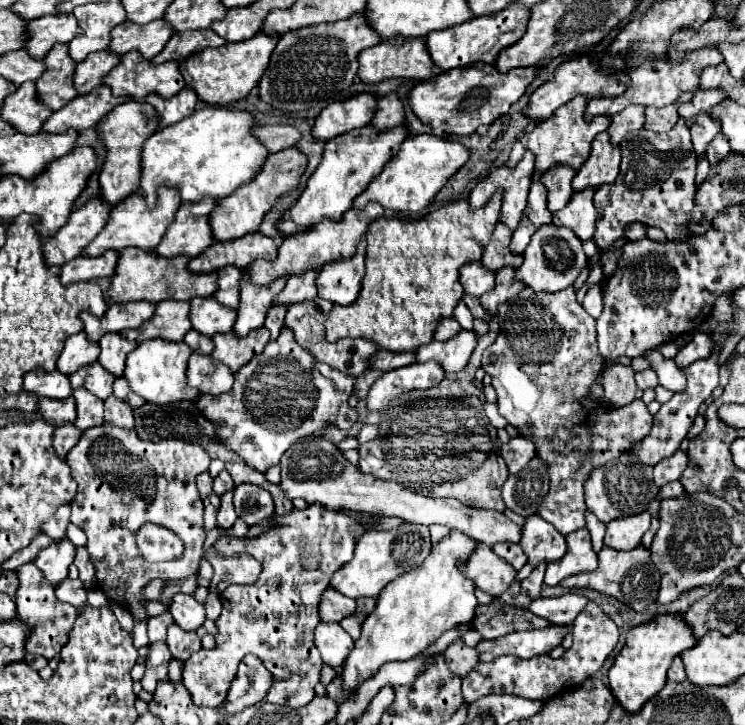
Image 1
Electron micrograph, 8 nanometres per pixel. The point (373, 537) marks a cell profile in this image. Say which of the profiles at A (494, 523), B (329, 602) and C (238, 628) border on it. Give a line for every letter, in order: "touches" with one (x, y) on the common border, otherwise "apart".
A: touches (416, 523)
B: touches (343, 592)
C: touches (350, 560)

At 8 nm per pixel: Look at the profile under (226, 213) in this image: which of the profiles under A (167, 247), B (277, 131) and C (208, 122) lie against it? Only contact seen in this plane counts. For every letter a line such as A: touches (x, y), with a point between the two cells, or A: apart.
A: touches (209, 221)
B: touches (283, 149)
C: touches (247, 181)

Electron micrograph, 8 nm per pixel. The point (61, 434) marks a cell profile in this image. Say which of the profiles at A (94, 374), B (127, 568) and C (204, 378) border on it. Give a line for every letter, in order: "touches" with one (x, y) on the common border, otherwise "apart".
A: apart
B: touches (75, 445)
C: apart

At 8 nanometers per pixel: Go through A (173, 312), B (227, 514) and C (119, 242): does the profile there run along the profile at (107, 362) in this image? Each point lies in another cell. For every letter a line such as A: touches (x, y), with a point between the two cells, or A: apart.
A: touches (127, 338)
B: apart
C: apart

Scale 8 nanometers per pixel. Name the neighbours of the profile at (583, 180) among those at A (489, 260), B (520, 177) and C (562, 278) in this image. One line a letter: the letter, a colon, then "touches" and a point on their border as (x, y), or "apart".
A: apart
B: apart
C: apart

